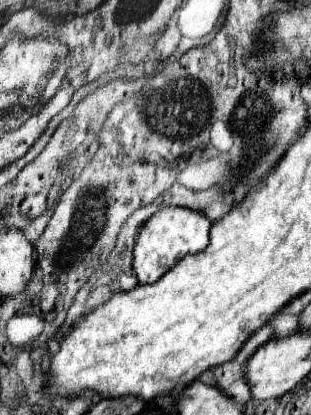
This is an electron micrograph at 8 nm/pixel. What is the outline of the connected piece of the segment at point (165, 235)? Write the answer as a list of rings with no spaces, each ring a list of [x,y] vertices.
[[[163,207],[157,211],[139,231],[135,245],[133,271],[139,283],[155,283],[161,275],[165,275],[177,261],[181,261],[189,253],[203,251],[209,245],[209,229],[211,221],[193,209],[185,207]]]

